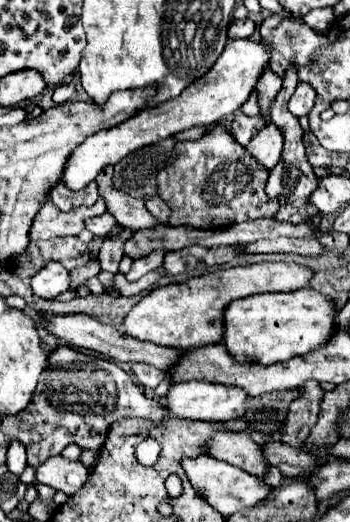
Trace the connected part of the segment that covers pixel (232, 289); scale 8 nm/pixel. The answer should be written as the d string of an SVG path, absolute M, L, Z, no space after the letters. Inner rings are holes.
M259 262L189 278L183 284L159 286L131 308L123 322L125 334L171 348L217 344L223 340L223 310L229 306L229 302L261 292L301 290L309 286L311 278L313 272L297 262Z

